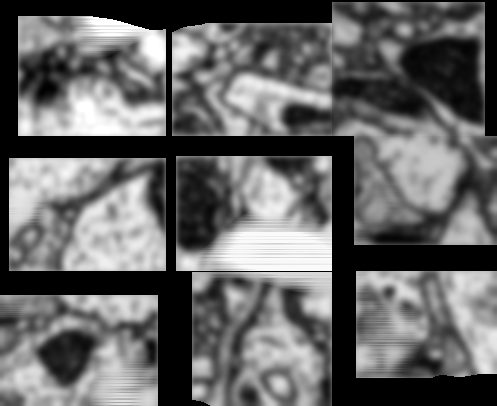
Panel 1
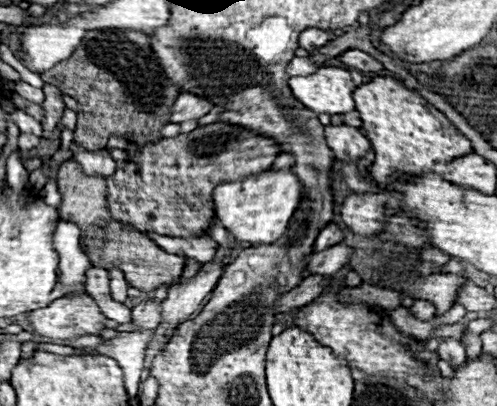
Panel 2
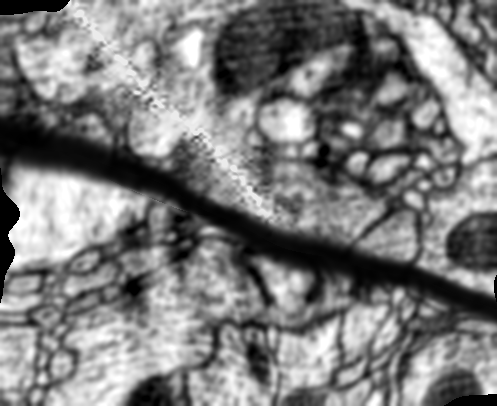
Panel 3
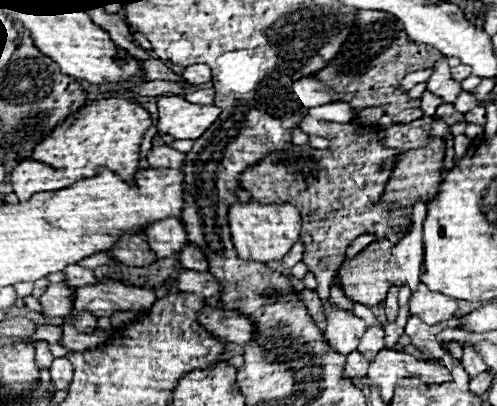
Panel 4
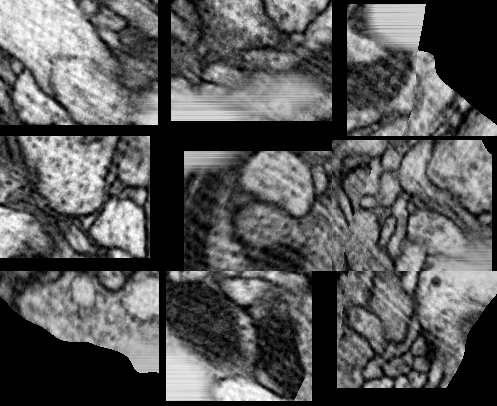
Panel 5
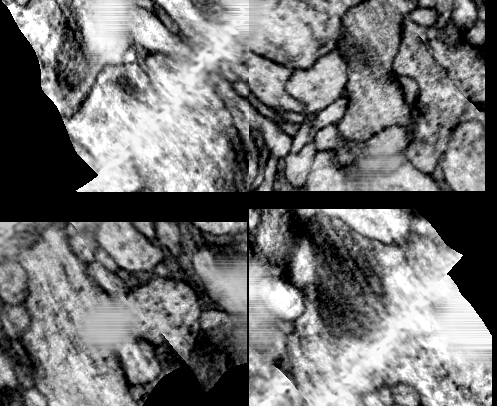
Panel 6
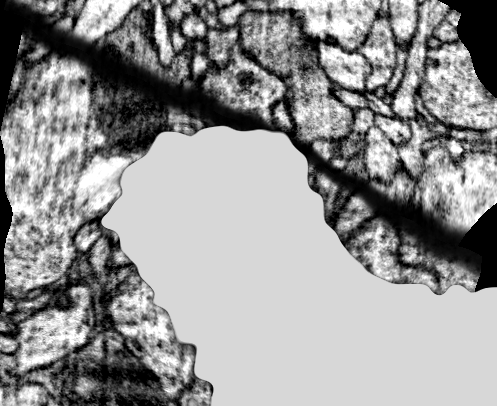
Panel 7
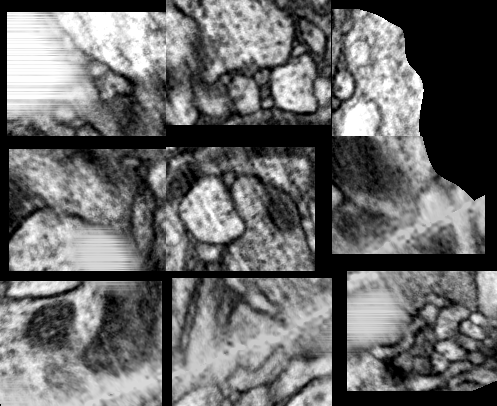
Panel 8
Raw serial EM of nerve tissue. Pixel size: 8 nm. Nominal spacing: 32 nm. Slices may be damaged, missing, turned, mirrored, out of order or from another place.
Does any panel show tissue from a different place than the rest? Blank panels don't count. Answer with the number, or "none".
1

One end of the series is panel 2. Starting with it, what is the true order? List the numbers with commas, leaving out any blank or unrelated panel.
2, 8, 5, 4, 7, 6, 3

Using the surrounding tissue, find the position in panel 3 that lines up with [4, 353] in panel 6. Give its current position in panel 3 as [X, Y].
[138, 247]

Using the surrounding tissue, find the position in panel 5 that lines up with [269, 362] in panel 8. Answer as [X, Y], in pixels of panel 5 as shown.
[392, 241]

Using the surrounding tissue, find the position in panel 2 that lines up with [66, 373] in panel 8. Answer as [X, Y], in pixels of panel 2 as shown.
[193, 392]

